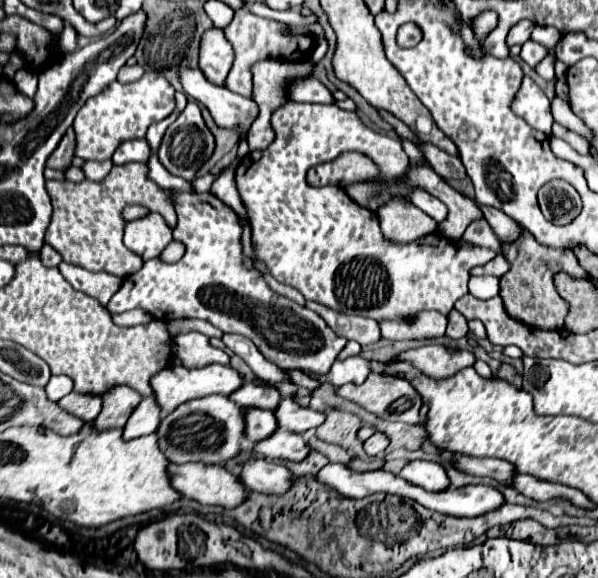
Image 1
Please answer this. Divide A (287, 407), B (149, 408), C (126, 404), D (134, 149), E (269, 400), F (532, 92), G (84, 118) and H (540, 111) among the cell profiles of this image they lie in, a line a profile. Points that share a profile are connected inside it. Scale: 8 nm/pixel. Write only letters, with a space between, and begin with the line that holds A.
A
B
C
D
E
F H
G

